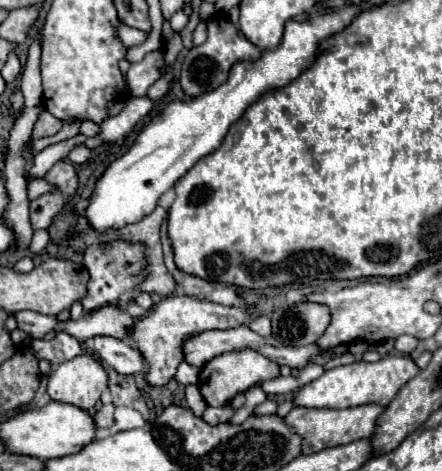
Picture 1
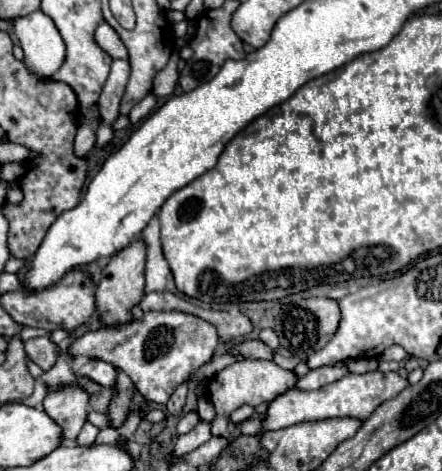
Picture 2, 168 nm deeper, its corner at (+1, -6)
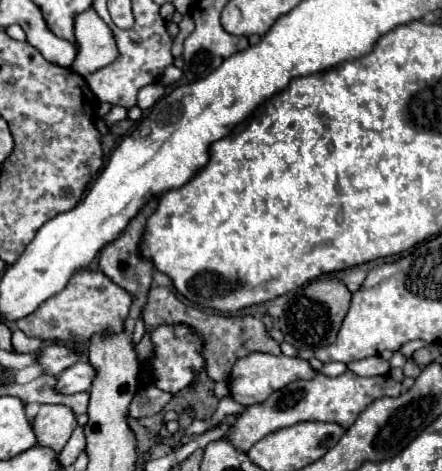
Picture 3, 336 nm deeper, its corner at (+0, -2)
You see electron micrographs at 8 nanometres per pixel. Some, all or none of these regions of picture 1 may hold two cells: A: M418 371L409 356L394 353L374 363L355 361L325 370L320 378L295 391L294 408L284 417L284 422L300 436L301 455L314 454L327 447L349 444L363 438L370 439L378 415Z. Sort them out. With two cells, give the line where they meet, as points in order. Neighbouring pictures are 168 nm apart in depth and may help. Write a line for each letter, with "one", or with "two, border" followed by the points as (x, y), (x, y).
A: two, border (294, 407), (343, 408), (363, 403), (377, 403), (383, 407)

